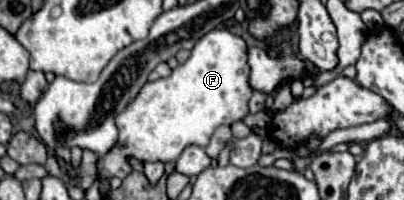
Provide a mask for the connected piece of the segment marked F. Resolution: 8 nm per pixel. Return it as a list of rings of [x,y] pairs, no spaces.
[[[219,28],[205,34],[193,46],[187,62],[177,66],[171,76],[147,82],[139,96],[117,116],[119,142],[109,154],[99,158],[99,176],[125,178],[131,172],[127,162],[131,156],[141,162],[175,162],[191,144],[205,148],[219,126],[231,126],[249,114],[247,102],[251,94],[245,40]]]

